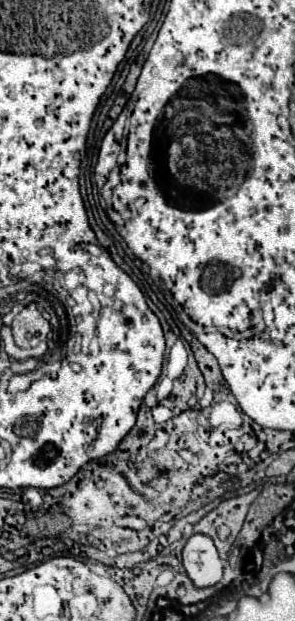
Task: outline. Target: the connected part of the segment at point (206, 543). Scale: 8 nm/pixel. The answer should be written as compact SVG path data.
M194 534L182 550L182 562L198 588L214 586L222 578L222 560L214 546L214 540L206 534Z

